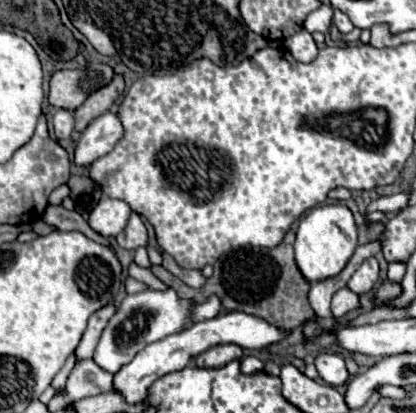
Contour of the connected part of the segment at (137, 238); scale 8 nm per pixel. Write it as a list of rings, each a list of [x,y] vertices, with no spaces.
[[[138,214],[130,216],[128,226],[116,236],[116,242],[118,242],[118,246],[122,246],[126,250],[136,250],[136,248],[148,244],[148,230]]]

